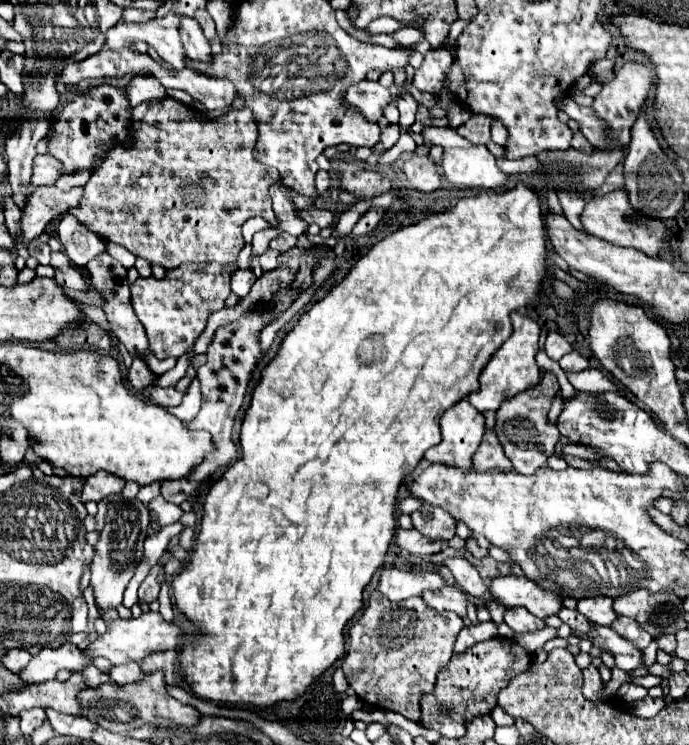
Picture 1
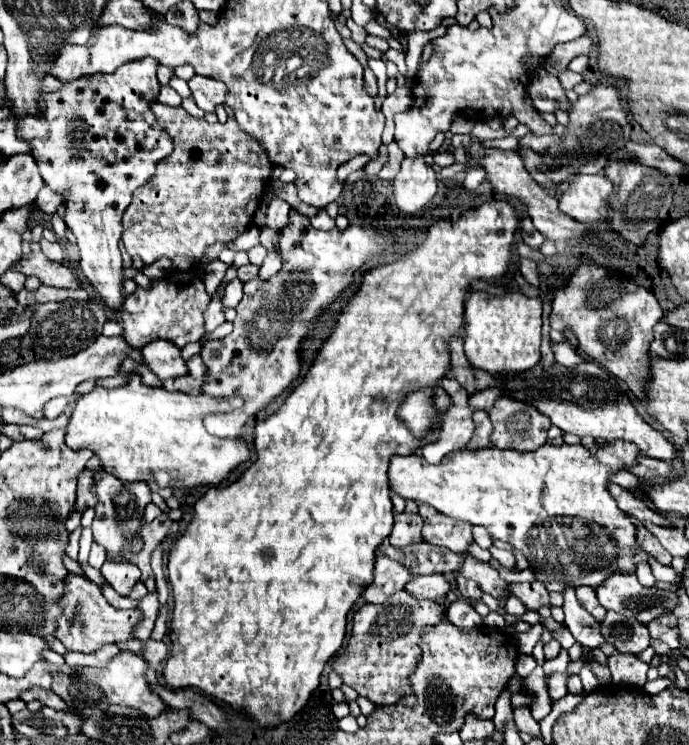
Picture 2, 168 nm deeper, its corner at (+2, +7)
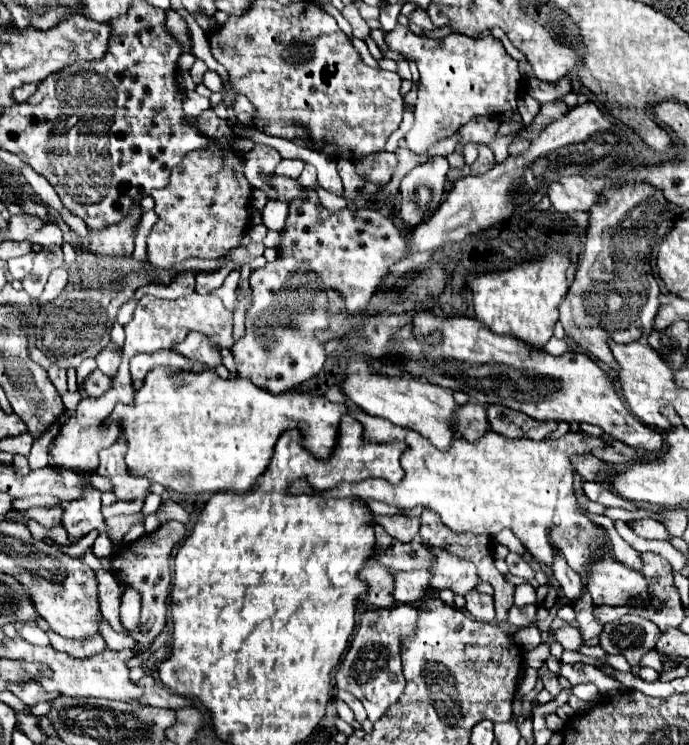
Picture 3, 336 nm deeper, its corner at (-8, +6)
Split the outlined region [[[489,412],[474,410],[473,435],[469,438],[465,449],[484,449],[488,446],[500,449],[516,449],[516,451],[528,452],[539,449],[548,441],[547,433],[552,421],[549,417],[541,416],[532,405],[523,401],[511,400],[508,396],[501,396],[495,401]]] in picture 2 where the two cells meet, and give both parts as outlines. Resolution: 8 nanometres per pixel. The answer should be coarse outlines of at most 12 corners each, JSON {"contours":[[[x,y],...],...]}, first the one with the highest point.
{"contours":[[[501,396],[489,409],[491,446],[528,452],[552,421]],[[474,410],[473,435],[465,449],[491,446],[488,412]]]}

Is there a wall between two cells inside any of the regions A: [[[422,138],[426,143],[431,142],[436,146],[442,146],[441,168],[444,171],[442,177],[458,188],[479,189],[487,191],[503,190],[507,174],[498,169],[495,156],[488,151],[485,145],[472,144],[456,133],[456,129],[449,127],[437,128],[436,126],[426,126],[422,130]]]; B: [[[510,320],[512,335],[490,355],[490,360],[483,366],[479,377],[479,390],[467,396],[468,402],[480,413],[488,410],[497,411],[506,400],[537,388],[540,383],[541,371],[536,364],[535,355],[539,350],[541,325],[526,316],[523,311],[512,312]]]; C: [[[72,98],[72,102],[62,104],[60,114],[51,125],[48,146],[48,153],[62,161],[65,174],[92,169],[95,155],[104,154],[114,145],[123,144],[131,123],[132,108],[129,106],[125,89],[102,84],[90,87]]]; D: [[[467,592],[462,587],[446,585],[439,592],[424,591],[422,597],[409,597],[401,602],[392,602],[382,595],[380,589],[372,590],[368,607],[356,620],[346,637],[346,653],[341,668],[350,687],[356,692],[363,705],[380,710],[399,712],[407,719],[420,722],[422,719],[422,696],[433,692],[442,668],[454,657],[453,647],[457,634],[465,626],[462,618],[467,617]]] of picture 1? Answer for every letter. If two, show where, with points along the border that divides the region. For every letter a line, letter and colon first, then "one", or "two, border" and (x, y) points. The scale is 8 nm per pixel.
A: one
B: one
C: one
D: two, border (422, 597), (421, 600), (437, 613), (451, 611), (461, 618)

